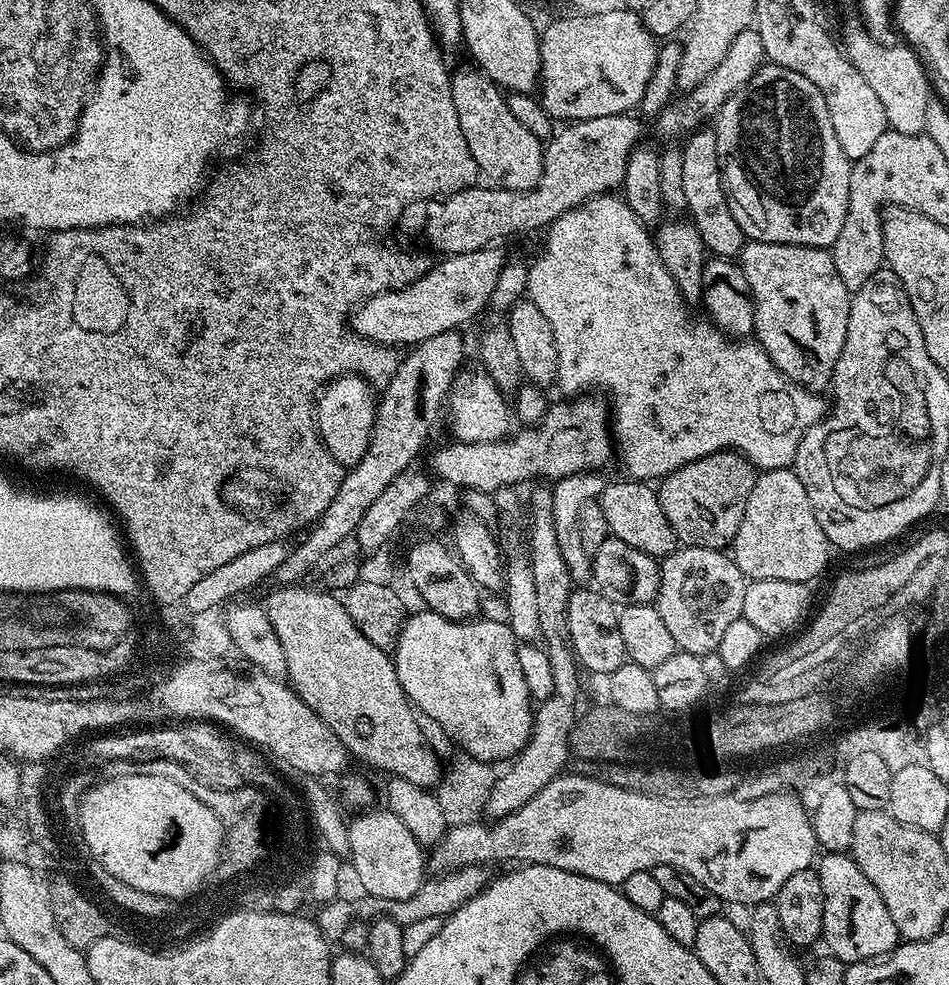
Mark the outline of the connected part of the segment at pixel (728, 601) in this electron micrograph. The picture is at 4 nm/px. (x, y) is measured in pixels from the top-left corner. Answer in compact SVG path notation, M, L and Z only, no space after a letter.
M680 546L675 552L660 560L660 589L655 606L658 614L662 614L662 623L670 629L679 651L699 657L717 651L727 628L743 617L745 598L746 578L727 551L718 548Z

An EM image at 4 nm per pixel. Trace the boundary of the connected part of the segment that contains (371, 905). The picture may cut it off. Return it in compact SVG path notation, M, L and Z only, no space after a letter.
M475 864L469 868L441 873L434 877L436 879L432 878L432 876L427 877L422 886L418 888L417 893L412 894L408 899L384 899L363 893L358 900L352 902L350 899L344 898L344 896L337 896L328 903L321 903L318 908L320 913L315 913L314 919L328 941L339 942L343 931L346 930L346 926L351 924L355 918L368 922L378 916L388 916L403 926L427 917L446 918L458 911L463 904L470 902L470 898L474 898L483 890L485 884L489 883L490 880L488 871L489 869L485 865Z

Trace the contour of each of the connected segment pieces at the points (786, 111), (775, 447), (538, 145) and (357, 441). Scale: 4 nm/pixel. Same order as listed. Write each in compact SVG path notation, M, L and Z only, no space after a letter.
M765 62L739 90L724 99L724 104L714 117L714 127L718 142L718 166L722 174L724 193L728 199L730 214L734 214L734 222L742 226L745 237L749 241L757 240L767 244L801 244L811 248L831 249L832 243L842 230L842 222L846 222L853 161L848 160L846 154L842 154L842 146L834 134L834 122L830 122L830 110L826 110L826 98L822 98L818 86L814 86L810 78L802 78L802 74L794 74L794 70L786 70L777 64Z
M616 194L595 196L593 200L579 204L576 208L559 216L547 229L546 235L548 235L548 241L544 244L544 253L536 261L533 259L528 269L527 299L532 300L534 306L538 306L538 310L546 318L546 322L550 322L550 330L554 333L554 347L558 349L555 387L560 387L568 395L565 397L568 398L588 394L593 390L599 390L601 393L608 392L610 420L614 425L614 444L619 449L619 459L620 456L624 459L624 468L628 471L625 473L631 479L656 482L698 458L706 458L715 452L729 450L740 452L757 470L766 472L789 467L795 461L798 446L802 442L806 430L810 430L810 426L814 426L826 415L825 397L808 392L799 384L790 382L776 369L774 362L765 354L759 343L748 338L726 336L719 332L715 324L707 318L695 320L688 313L689 305L681 298L674 278L670 278L670 270L666 270L666 266L662 266L662 258L656 249L655 239L650 235L649 229L635 216L625 199Z
M479 66L460 68L451 73L454 110L458 114L458 126L462 126L462 138L470 146L477 169L489 176L493 185L513 188L515 192L527 192L538 186L544 169L544 144L514 114L504 101L505 93Z
M339 376L337 380L325 384L319 393L314 409L316 431L320 434L324 449L340 465L356 464L366 454L376 426L377 403L372 385L360 376Z

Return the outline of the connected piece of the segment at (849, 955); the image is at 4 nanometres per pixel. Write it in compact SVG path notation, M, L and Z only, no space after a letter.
M830 852L821 855L818 860L818 873L824 895L824 929L822 944L836 959L844 961L845 965L857 964L859 960L878 960L887 956L897 944L901 943L898 926L894 926L894 918L890 918L890 910L886 910L886 902L882 902L882 894L874 890L870 878L858 870L851 855L843 852Z

